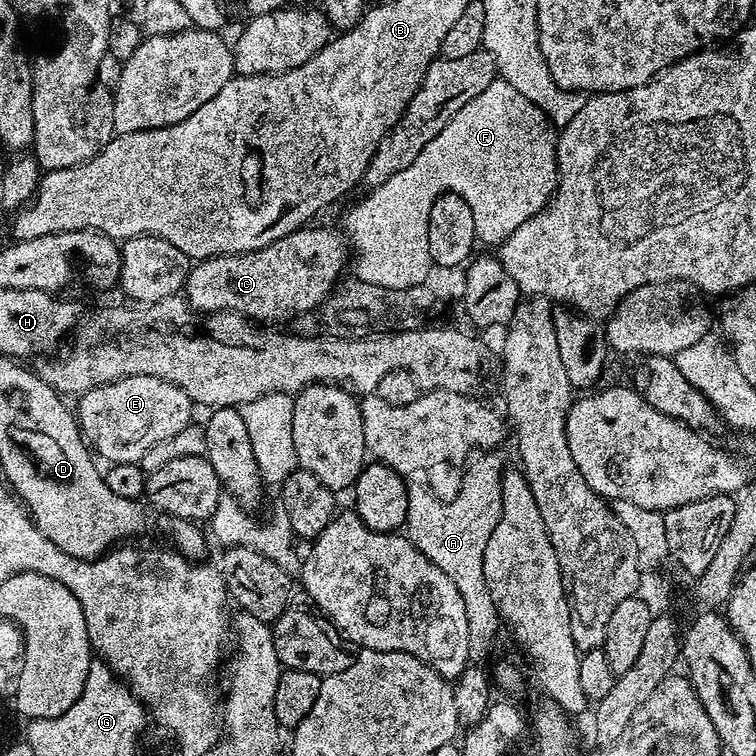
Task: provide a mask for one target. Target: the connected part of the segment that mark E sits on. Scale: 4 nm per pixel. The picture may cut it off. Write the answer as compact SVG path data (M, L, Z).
M153 375L124 376L109 384L93 385L86 391L88 392L81 398L78 406L76 405L77 421L95 453L106 458L110 464L139 463L146 450L178 434L178 430L182 430L194 420L192 399L174 382Z

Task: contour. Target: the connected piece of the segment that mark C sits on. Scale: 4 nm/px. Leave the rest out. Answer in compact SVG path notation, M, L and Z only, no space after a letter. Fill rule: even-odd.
M305 226L299 228L297 232L291 232L286 234L282 238L278 238L270 246L265 248L259 248L253 252L239 252L233 256L212 256L208 260L202 260L193 263L188 270L188 279L184 282L182 289L183 295L188 301L189 308L202 313L210 312L236 312L239 316L246 316L253 322L259 322L265 326L279 325L279 320L285 320L285 322L291 321L293 318L301 316L303 312L309 312L311 308L316 308L319 304L326 299L329 294L332 293L332 289L336 287L338 281L345 275L344 263L349 263L350 260L350 245L346 239L343 231L337 230L335 232L332 228L312 228L313 226Z

